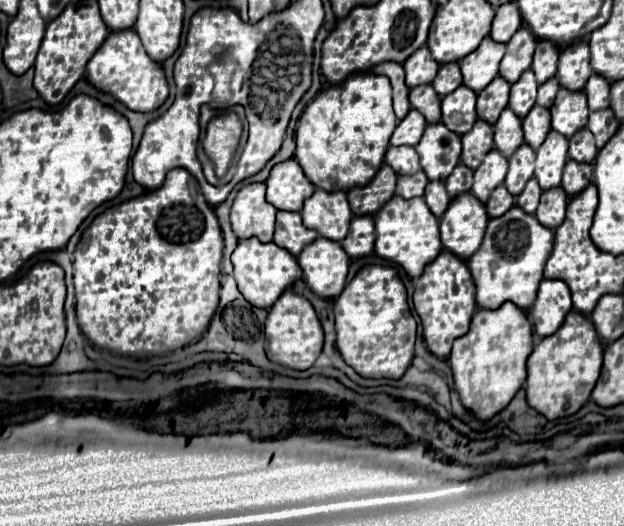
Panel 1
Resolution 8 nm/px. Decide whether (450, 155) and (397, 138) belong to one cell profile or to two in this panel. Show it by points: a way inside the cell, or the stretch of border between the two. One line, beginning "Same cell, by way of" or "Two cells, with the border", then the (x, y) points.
Two cells, with the border (415, 146), (420, 142), (420, 139), (422, 138), (424, 131), (426, 130), (427, 124)

